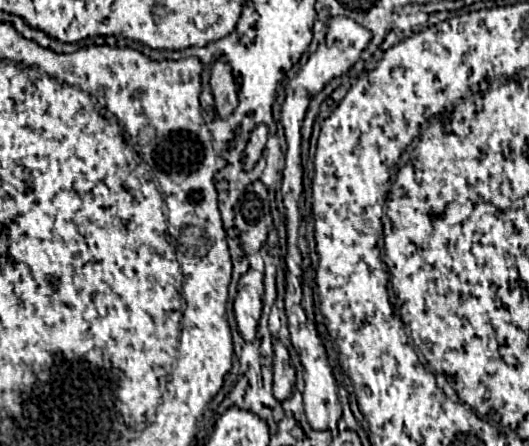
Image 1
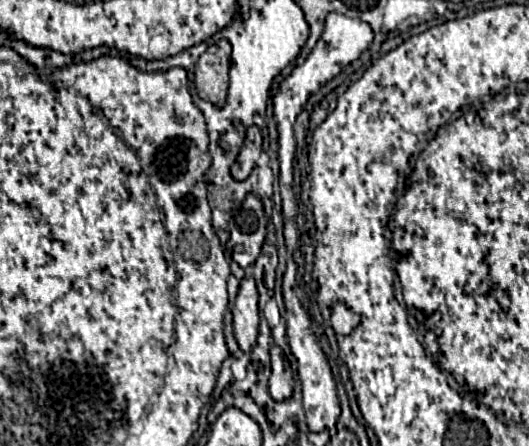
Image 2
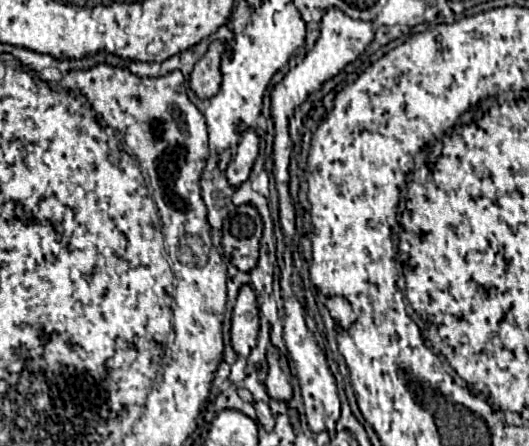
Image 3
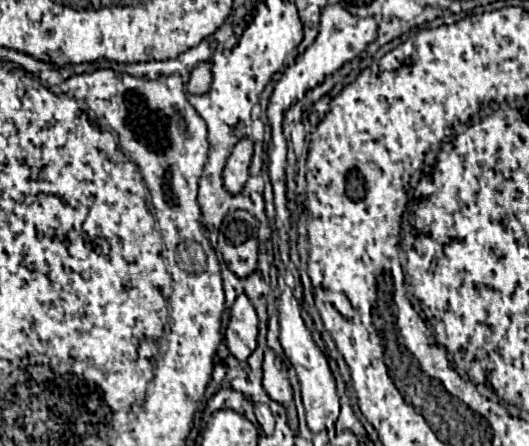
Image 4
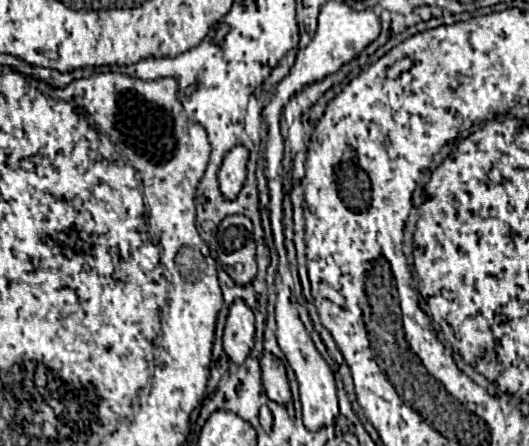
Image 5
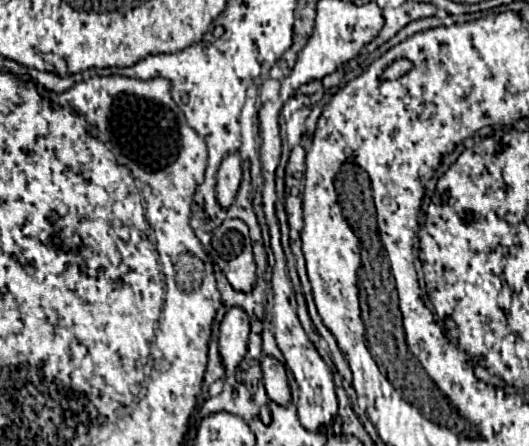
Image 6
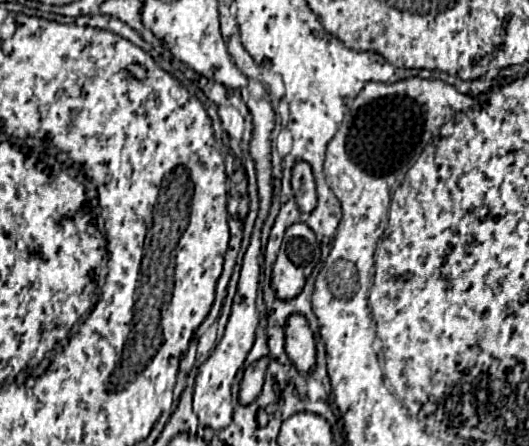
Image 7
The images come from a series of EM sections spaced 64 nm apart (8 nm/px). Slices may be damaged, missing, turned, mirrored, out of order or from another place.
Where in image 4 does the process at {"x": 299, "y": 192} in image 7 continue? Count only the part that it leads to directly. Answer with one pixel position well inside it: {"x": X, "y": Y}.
{"x": 236, "y": 173}

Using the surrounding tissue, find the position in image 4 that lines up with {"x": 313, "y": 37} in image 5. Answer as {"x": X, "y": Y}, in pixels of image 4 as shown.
{"x": 313, "y": 37}

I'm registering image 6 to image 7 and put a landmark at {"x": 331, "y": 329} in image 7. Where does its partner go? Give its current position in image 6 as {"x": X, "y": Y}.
{"x": 197, "y": 329}

